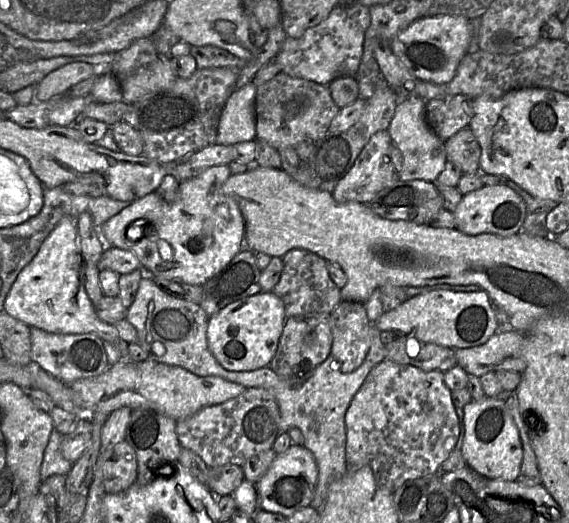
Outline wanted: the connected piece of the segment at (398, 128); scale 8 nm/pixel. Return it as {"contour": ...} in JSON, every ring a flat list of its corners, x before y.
{"contour":[[415,97,400,99,390,122,388,133,392,144,400,150,403,156,403,166,398,174,398,180,434,182,447,162,445,141,439,139,428,126,425,104,426,101]]}

